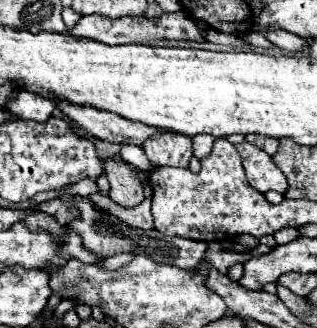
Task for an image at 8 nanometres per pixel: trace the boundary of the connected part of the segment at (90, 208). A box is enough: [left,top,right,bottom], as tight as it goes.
[63,196,207,270]

